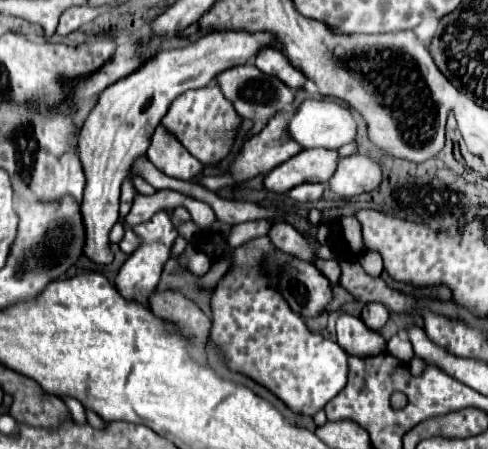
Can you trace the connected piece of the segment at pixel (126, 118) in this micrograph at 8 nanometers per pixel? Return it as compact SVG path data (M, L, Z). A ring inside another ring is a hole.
M213 32L203 38L175 50L163 50L149 58L129 76L105 88L99 102L89 112L79 134L79 158L83 158L85 170L85 194L83 194L83 220L87 226L87 250L85 254L97 264L109 264L113 254L109 250L109 232L119 220L119 188L127 178L133 160L145 154L149 140L167 114L171 102L187 90L205 88L219 72L229 66L247 64L255 58L259 48L275 46L275 40L267 32Z

